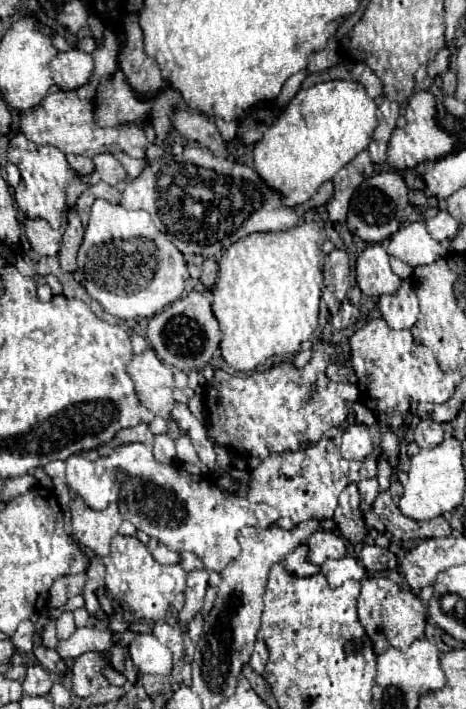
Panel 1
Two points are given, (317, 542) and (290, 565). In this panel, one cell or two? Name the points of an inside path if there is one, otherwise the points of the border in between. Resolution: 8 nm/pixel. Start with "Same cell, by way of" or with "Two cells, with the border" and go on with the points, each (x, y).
Two cells, with the border (304, 544), (306, 545), (308, 550), (307, 560), (311, 564), (320, 567)

